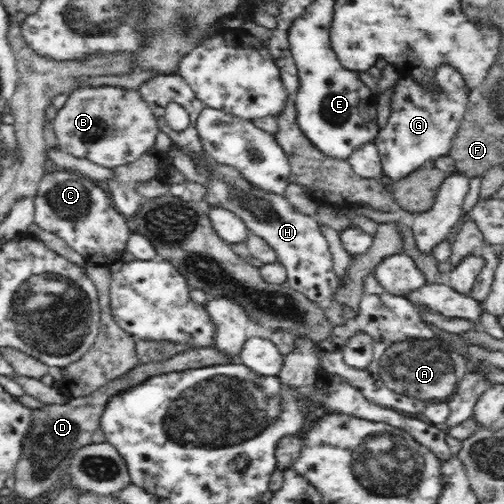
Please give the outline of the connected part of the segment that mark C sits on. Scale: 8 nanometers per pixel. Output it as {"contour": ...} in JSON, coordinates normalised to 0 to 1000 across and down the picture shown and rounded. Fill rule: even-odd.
{"contour":[[[107,339],[87,349],[65,393],[65,411],[67,444],[79,456],[115,468],[163,508],[202,508],[173,512],[179,522],[222,524],[240,516],[238,504],[252,498],[254,480],[266,462],[258,431],[226,413],[222,389],[210,381],[210,373],[159,339]]]}

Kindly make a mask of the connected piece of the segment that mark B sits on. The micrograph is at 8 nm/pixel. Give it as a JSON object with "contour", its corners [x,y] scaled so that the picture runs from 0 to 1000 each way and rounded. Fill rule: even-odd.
{"contour":[[[167,169],[135,188],[135,200],[105,240],[115,292],[133,306],[187,327],[230,335],[278,319],[308,294],[321,250],[274,181]]]}

